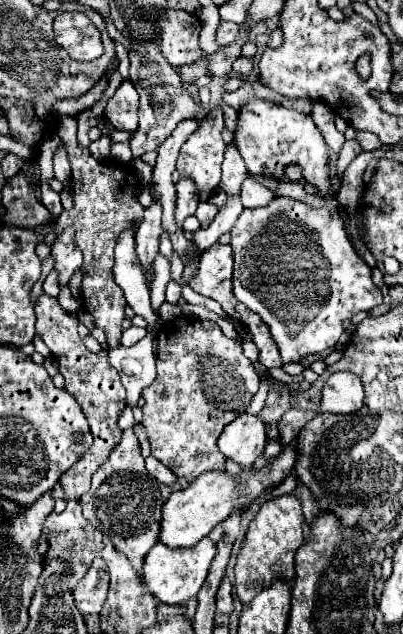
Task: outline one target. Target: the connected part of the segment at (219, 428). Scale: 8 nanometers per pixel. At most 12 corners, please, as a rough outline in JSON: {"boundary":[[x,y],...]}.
{"boundary":[[199,318],[157,330],[141,392],[151,454],[187,482],[259,376]]}

